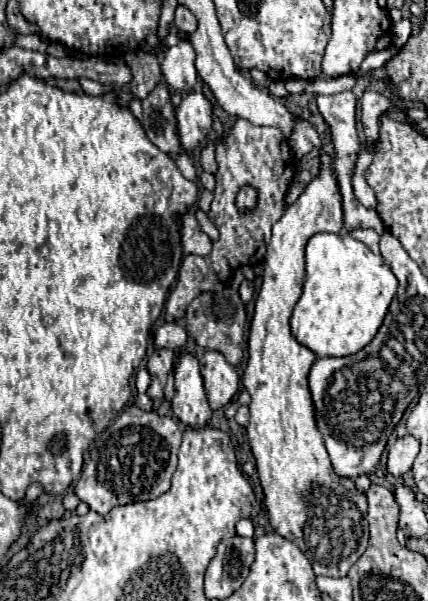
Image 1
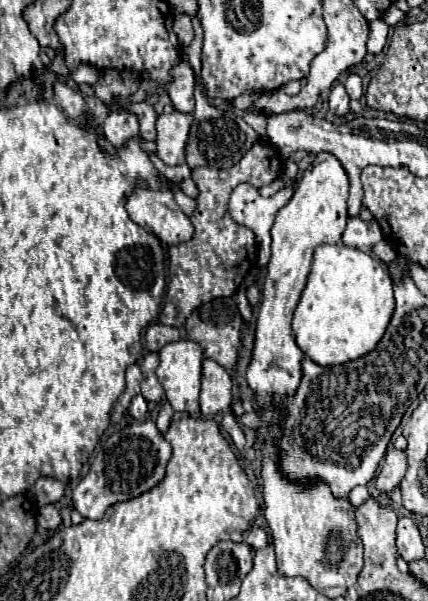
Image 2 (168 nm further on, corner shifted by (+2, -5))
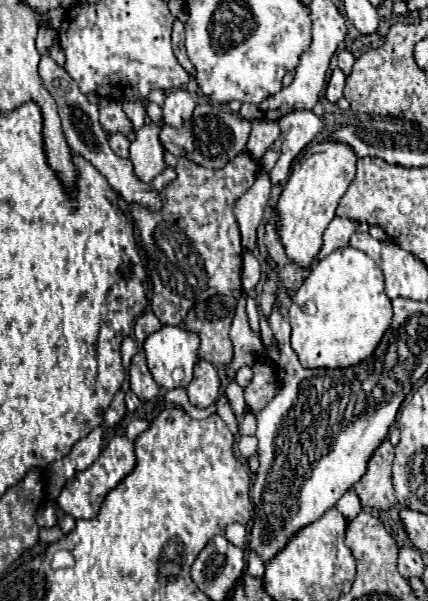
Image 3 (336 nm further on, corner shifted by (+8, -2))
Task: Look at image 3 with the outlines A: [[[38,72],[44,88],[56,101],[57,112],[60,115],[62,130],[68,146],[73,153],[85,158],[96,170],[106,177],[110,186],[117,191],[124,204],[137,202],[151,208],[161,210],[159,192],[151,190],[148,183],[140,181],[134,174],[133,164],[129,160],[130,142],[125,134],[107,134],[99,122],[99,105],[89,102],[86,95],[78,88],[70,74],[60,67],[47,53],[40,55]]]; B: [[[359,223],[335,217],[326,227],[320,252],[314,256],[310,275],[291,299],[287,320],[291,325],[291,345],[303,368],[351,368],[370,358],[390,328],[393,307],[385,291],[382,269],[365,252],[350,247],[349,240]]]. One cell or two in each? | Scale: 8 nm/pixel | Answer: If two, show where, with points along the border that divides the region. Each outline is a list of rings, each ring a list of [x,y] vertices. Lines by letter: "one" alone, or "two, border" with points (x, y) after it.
A: two, border (109, 135), (107, 137), (109, 147), (117, 155), (128, 158)
B: two, border (349, 247), (335, 249), (313, 263)

